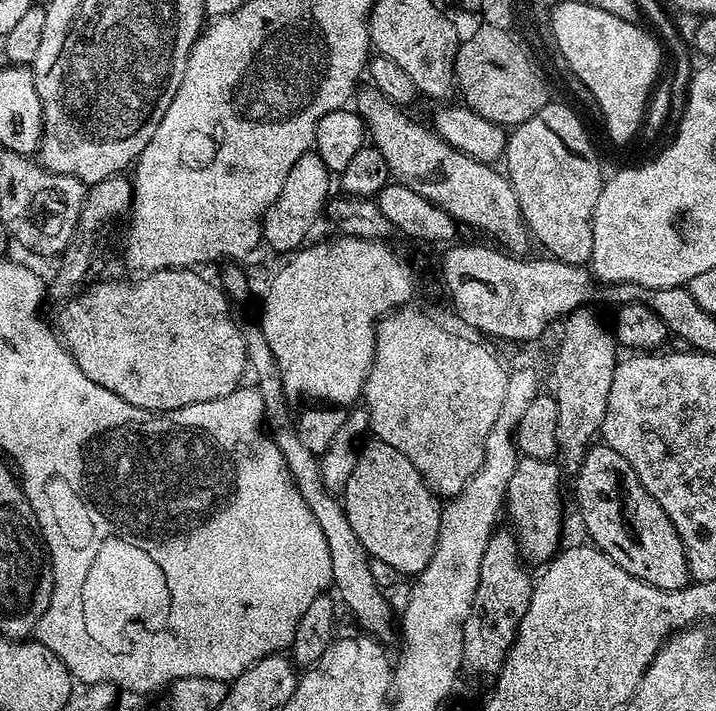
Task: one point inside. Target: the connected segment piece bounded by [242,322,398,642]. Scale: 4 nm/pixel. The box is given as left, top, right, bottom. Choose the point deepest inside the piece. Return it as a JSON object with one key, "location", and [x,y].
{"location":[352,575]}

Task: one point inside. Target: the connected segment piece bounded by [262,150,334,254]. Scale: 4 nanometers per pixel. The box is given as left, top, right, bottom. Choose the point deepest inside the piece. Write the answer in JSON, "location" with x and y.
{"location":[304,196]}

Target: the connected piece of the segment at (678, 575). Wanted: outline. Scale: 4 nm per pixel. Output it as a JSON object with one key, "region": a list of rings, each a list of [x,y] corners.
{"region":[[[597,444],[589,447],[579,472],[574,476],[580,520],[588,531],[587,539],[615,564],[622,566],[626,574],[636,576],[658,590],[673,592],[688,587],[688,559],[682,538],[678,538],[678,530],[674,530],[662,506],[658,506],[646,486],[642,486],[630,462],[626,462],[626,458],[609,444]]]}

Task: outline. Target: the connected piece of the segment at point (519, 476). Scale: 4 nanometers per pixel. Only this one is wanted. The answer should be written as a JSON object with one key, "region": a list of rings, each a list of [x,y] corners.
{"region":[[[520,458],[516,461],[514,478],[510,478],[510,486],[506,497],[506,518],[510,525],[510,531],[516,538],[516,544],[520,548],[521,557],[525,561],[543,565],[561,551],[560,535],[564,532],[564,504],[560,501],[560,478],[562,472],[552,460],[530,460]]]}

